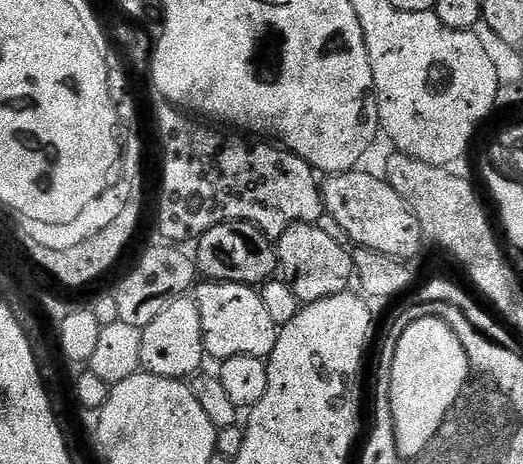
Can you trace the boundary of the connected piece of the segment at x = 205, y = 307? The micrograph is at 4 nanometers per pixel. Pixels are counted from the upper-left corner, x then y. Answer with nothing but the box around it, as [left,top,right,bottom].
[192,280,280,362]

